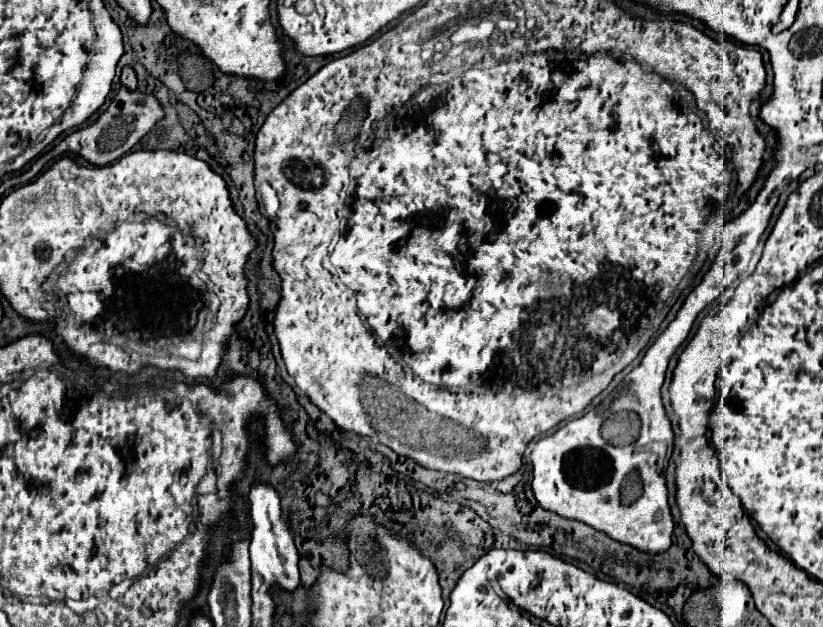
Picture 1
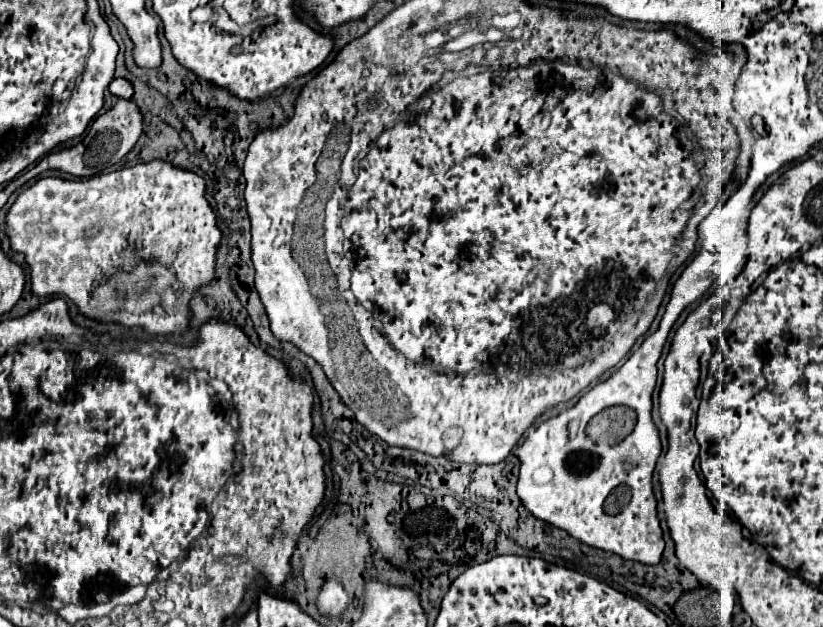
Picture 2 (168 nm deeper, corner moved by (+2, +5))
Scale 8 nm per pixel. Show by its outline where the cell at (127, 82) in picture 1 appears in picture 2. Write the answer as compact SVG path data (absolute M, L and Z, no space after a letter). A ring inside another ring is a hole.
M113 79L109 85L109 91L119 99L131 99L133 97L133 87L127 79Z

